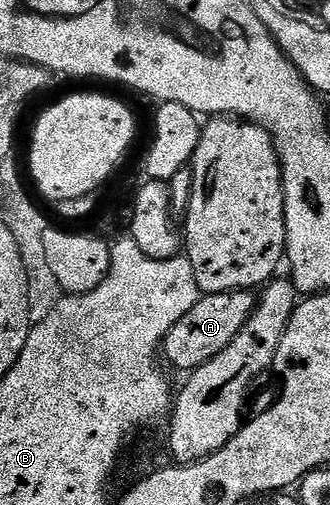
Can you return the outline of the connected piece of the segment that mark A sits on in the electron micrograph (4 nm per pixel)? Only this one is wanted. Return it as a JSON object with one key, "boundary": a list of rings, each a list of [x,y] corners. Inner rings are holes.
{"boundary":[[[238,289],[224,293],[209,293],[200,296],[198,303],[185,315],[185,319],[177,319],[177,323],[169,331],[169,335],[161,346],[162,356],[166,364],[175,369],[190,371],[209,363],[213,355],[225,351],[233,339],[249,323],[249,315],[253,315],[257,304],[257,297],[252,290]],[[168,361],[168,362],[167,362]]]}

